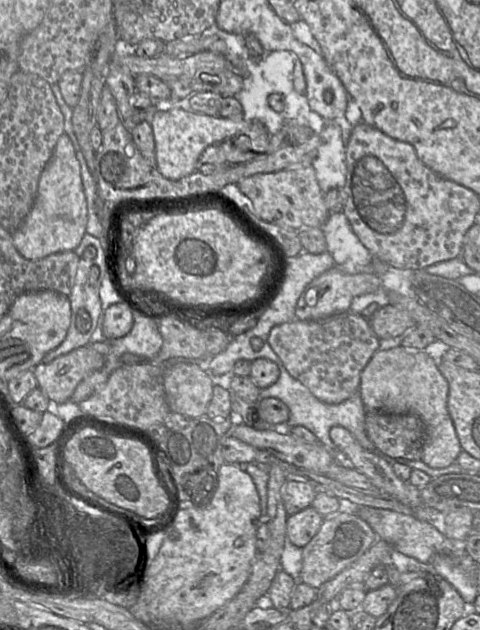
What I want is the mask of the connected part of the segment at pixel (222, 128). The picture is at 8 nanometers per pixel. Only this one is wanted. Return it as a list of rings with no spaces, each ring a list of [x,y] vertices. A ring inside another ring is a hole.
[[[170,103],[156,111],[151,119],[151,127],[155,142],[156,167],[167,179],[177,180],[196,171],[196,164],[202,152],[210,145],[220,144],[235,136],[244,135],[241,131],[248,128],[251,121],[244,119],[230,119],[221,116],[210,116],[189,109],[185,103]]]

